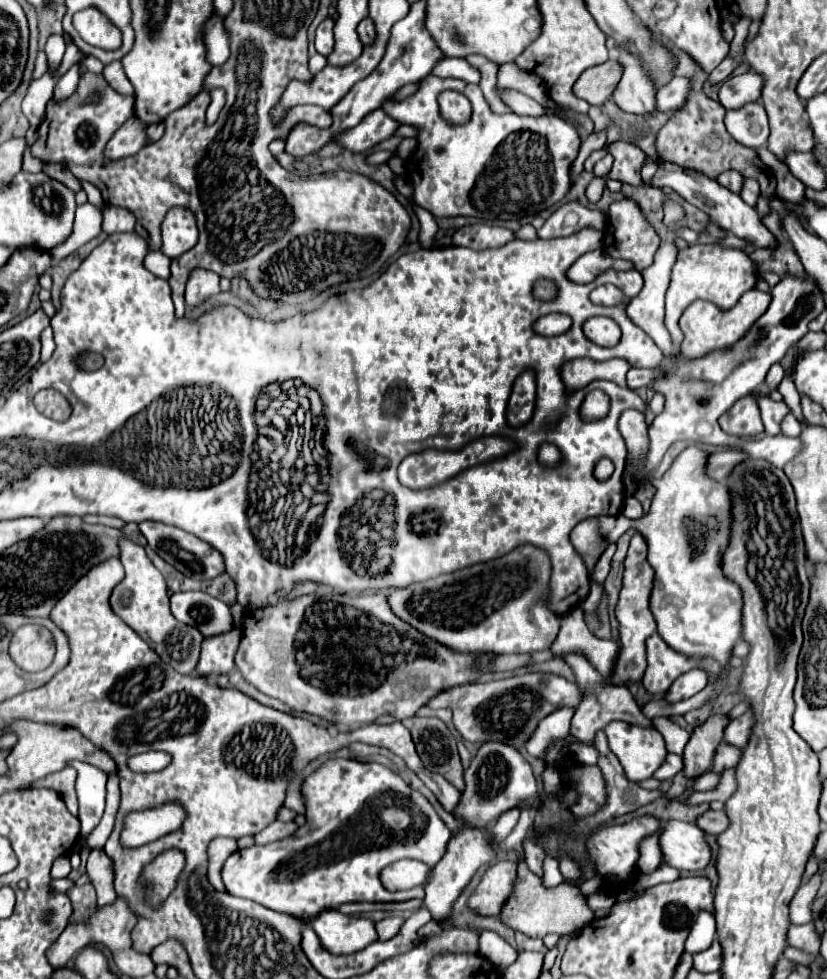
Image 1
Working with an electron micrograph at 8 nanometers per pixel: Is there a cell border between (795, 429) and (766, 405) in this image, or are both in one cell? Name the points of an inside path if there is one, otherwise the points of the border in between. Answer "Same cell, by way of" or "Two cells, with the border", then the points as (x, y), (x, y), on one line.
Two cells, with the border (780, 433), (781, 422), (785, 419), (785, 416), (788, 416), (790, 413), (792, 413)

